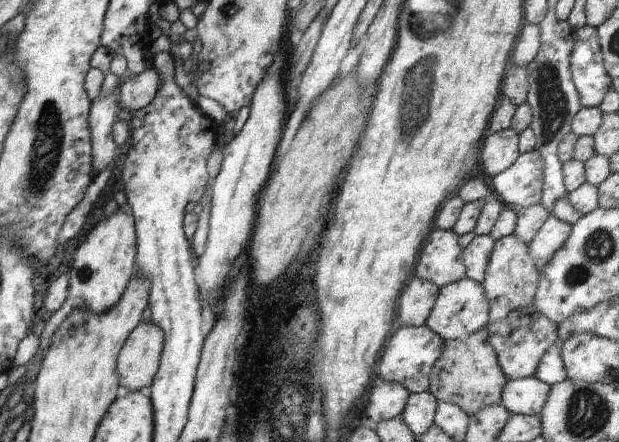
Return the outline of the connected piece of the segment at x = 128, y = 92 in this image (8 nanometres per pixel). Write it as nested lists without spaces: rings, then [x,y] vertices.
[[[146,68],[140,75],[121,80],[118,95],[118,106],[130,112],[145,108],[157,95],[159,75],[154,68]]]

